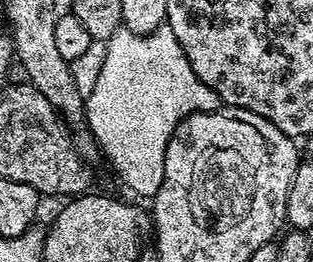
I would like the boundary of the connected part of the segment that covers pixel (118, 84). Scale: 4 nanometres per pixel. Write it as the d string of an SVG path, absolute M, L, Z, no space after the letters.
M121 27L105 41L104 48L107 49L103 52L99 73L91 84L91 93L88 91L85 96L85 124L91 127L92 138L99 143L100 150L107 155L112 170L123 179L124 186L139 196L154 198L165 178L165 150L175 127L195 112L214 112L221 101L216 92L209 90L209 86L193 74L193 66L189 66L181 42L173 38L173 30L169 27L158 28L144 36Z

